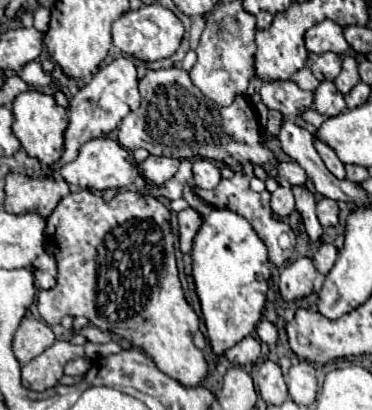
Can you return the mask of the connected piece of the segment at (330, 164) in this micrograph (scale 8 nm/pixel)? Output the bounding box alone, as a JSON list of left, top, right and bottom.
[316,142,346,180]

